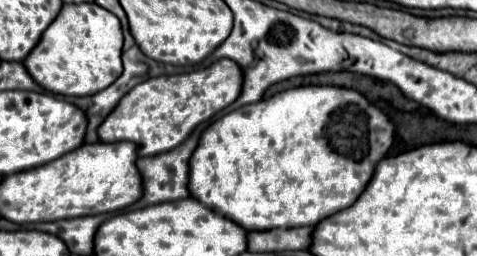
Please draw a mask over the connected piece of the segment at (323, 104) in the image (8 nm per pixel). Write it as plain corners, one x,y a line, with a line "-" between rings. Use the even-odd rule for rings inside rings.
335,85
287,89
269,99
243,105
205,129
189,161
189,191
197,201
233,219
248,232
317,225
357,201
371,181
375,165
391,149
393,139
395,125
389,117
355,89

